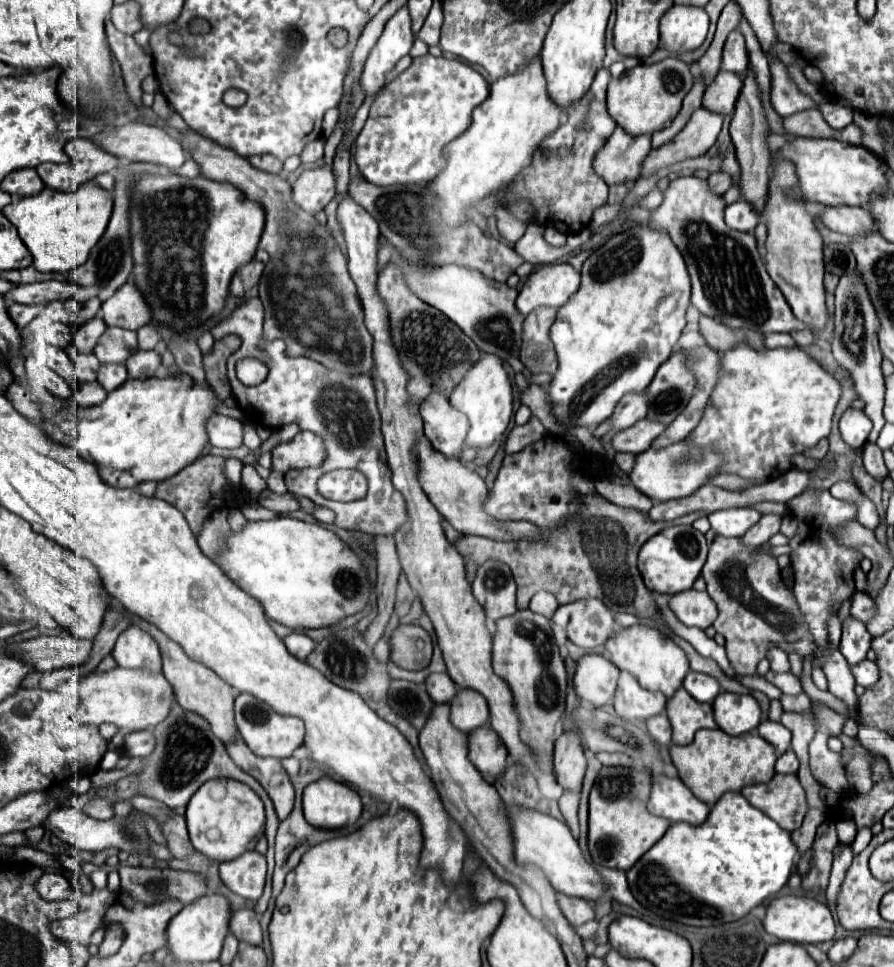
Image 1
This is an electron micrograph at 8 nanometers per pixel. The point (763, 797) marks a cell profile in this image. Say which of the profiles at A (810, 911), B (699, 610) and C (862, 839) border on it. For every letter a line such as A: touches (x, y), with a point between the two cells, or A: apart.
A: apart
B: apart
C: apart

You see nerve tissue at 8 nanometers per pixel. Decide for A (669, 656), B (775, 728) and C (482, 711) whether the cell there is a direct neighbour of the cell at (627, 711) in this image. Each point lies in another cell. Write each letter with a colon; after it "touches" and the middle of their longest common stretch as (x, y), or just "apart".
A: touches (642, 686)
B: apart
C: apart

